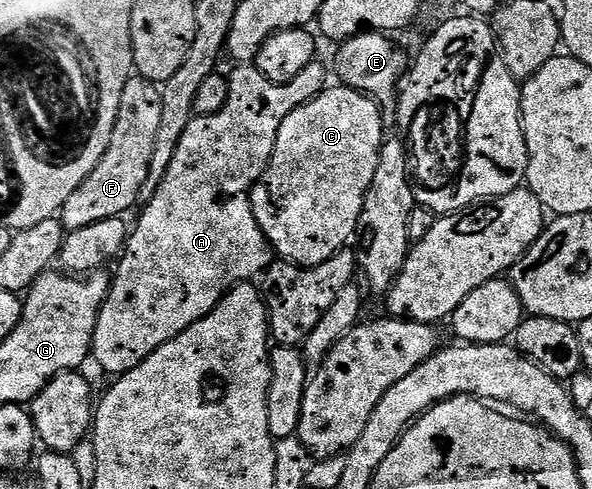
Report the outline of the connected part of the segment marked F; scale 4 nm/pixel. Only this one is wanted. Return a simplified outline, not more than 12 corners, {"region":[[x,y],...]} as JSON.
{"region":[[127,80],[113,137],[65,201],[68,232],[126,216],[149,177],[160,84]]}

